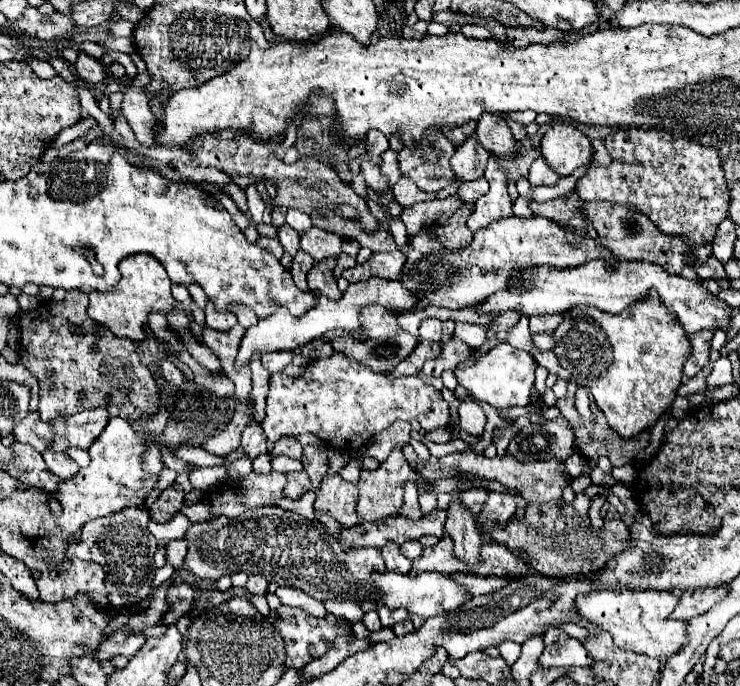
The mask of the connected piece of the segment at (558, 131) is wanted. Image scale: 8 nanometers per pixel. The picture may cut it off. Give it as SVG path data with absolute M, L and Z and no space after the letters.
M553 124L541 140L545 162L561 176L571 176L591 160L591 142L571 124Z

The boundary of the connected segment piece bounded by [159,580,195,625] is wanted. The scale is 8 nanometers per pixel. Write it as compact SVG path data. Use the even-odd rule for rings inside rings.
M177 580L175 586L169 586L169 614L164 614L159 625L177 622L183 614L189 612L193 598L195 598L195 590L187 582Z

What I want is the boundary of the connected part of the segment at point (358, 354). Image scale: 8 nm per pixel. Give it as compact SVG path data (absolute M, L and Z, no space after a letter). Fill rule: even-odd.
M401 332L397 338L373 338L367 342L357 342L343 336L333 340L333 348L343 350L347 356L367 364L375 372L389 372L415 350L417 342L419 336L409 332Z

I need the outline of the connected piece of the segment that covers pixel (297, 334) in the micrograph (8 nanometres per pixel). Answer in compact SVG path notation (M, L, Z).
M371 278L367 282L357 282L357 284L349 284L349 288L345 290L343 298L339 302L331 302L327 300L325 296L317 298L317 304L305 314L305 316L291 316L289 312L275 312L273 316L269 318L263 318L259 320L257 326L249 328L241 340L241 346L239 346L239 354L235 358L235 368L243 368L243 366L249 366L251 358L255 354L269 354L269 352L293 352L305 344L309 344L311 340L323 336L325 332L333 330L333 328L343 328L343 330L355 330L359 328L359 314L361 314L361 308L367 306L367 304L381 304L381 306L393 306L397 310L411 310L415 308L419 302L417 296L413 296L409 290L405 290L401 286L399 280L393 280L393 282L387 282L383 278Z

